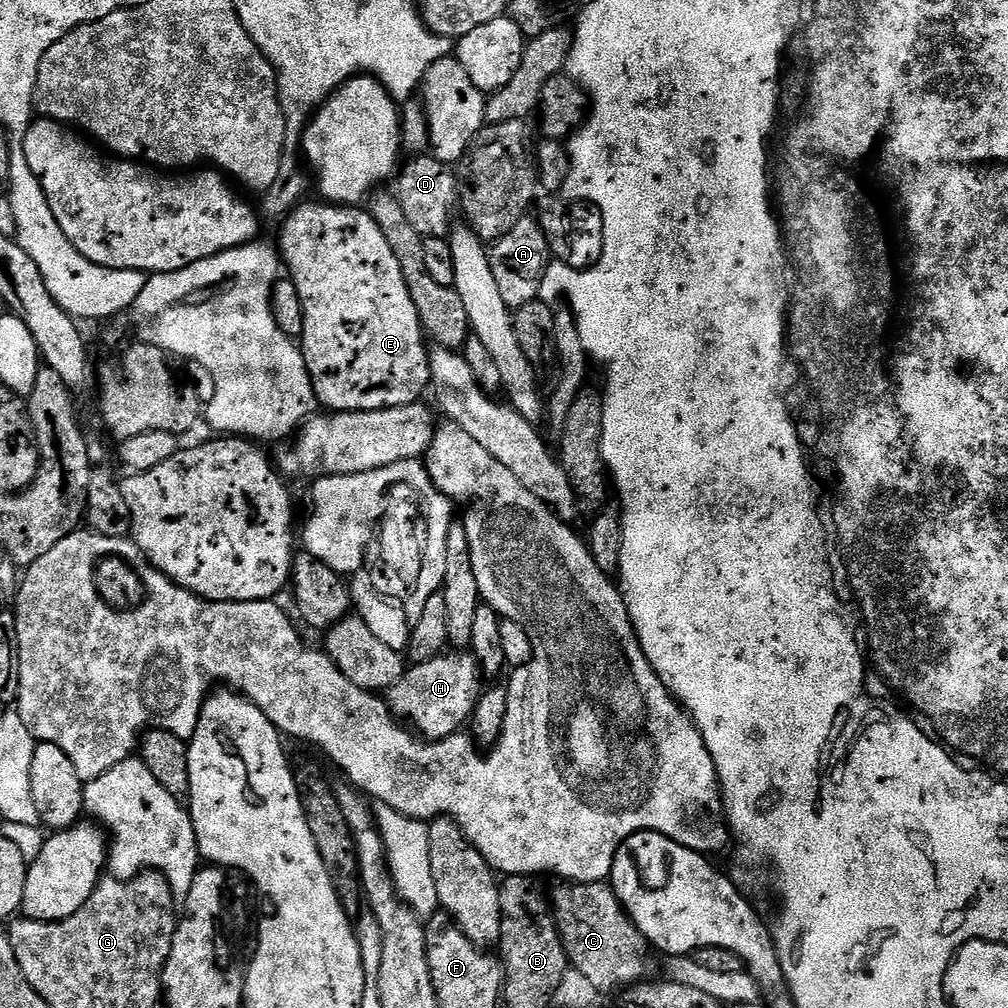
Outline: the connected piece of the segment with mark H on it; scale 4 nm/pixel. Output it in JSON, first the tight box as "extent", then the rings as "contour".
{"extent":[386,650,482,741],"contour":[[[452,650],[421,664],[412,664],[400,675],[398,682],[394,682],[394,686],[386,689],[386,703],[397,721],[411,726],[425,741],[444,740],[447,736],[457,735],[463,729],[460,727],[463,724],[465,727],[471,721],[474,706],[480,701],[482,691],[480,680],[482,681],[480,665],[477,664],[471,651]]]}

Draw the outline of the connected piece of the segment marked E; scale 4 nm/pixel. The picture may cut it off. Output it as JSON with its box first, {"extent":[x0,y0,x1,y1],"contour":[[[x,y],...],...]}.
{"extent":[278,202,432,412],"contour":[[[327,202],[320,204],[301,203],[289,211],[284,224],[280,228],[280,244],[278,251],[282,257],[283,267],[287,275],[298,286],[298,298],[302,298],[302,310],[304,311],[304,334],[302,337],[302,351],[306,370],[312,379],[314,394],[325,409],[332,412],[377,412],[383,408],[401,408],[407,404],[417,403],[420,396],[430,388],[432,375],[428,365],[429,345],[426,342],[426,333],[420,324],[418,310],[410,298],[410,290],[406,286],[406,278],[402,278],[402,266],[398,266],[398,258],[394,258],[394,250],[390,250],[390,242],[386,242],[386,234],[378,230],[378,222],[363,207],[337,206]]]}

